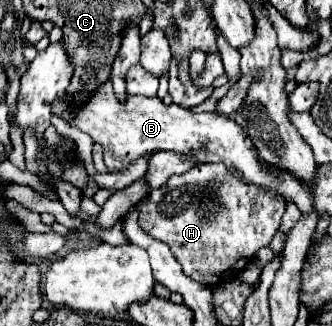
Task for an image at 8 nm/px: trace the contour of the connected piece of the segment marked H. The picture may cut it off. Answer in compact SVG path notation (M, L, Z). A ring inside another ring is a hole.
M198 164L190 172L182 176L170 176L164 186L154 188L152 198L148 196L138 204L138 224L146 234L170 246L186 276L200 284L216 286L228 282L228 276L238 276L252 256L262 246L270 244L280 226L284 210L286 202L278 192L266 186L244 182L238 172L230 172L224 164Z

